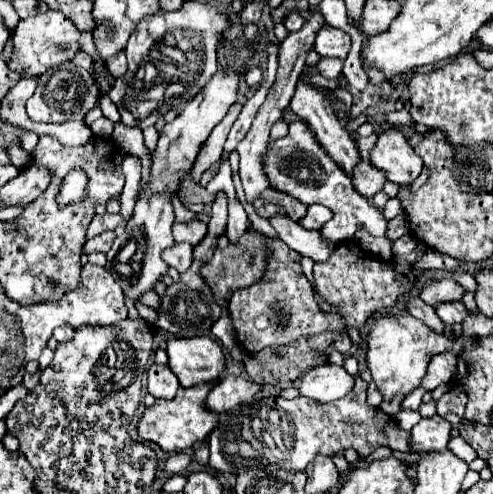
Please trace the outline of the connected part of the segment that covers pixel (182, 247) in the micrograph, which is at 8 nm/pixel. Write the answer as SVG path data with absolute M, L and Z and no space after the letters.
M176 242L172 248L168 248L164 252L162 258L166 260L166 264L174 266L178 272L186 272L186 268L190 268L190 264L192 264L192 252L194 252L192 244Z

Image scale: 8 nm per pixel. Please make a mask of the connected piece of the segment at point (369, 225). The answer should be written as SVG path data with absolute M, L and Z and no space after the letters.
M294 120L290 124L290 130L284 138L276 142L268 142L268 156L264 160L264 170L270 178L270 186L274 190L288 192L290 196L298 198L304 204L322 204L328 206L334 216L328 220L328 224L322 226L322 238L324 240L334 240L334 242L344 242L346 238L352 240L358 230L366 230L372 236L386 236L388 230L388 218L370 204L364 196L356 192L352 186L350 178L340 170L338 164L330 160L330 156L324 152L324 148L316 142L314 134L308 130L308 126L300 120Z

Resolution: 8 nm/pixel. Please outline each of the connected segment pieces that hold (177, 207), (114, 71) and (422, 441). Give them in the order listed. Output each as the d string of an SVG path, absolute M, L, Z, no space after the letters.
M174 194L174 214L176 214L176 222L190 222L190 220L196 220L196 218L198 218L196 212L188 210L188 208L180 202L178 194Z
M122 50L118 56L106 60L106 68L108 68L110 74L116 76L116 78L118 78L118 76L124 76L124 72L126 72L126 52Z
M442 416L422 418L410 432L410 444L418 452L444 452L448 448L452 424Z

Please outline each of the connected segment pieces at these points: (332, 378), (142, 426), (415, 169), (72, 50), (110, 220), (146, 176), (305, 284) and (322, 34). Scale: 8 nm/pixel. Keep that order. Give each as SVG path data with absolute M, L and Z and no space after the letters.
M314 366L300 380L300 394L318 402L334 402L350 392L354 386L352 374L344 370L344 366Z
M196 384L194 388L180 388L172 400L156 400L154 406L146 408L138 420L138 434L142 440L158 444L164 452L182 452L194 442L204 440L218 424L220 414L206 408L206 396L212 384Z
M386 130L380 134L374 150L372 164L386 172L390 182L410 186L422 172L422 158L410 148L408 138L400 130Z
M48 10L44 14L26 18L18 22L18 28L14 30L14 52L12 58L8 60L12 70L24 72L26 76L34 74L44 74L46 70L60 66L64 62L72 62L76 52L80 50L78 40L82 36L80 28L74 28L74 22L58 10Z
M118 212L118 214L96 214L94 218L92 218L92 222L90 222L90 230L86 232L86 238L92 238L92 236L98 236L98 234L102 234L102 232L108 232L108 230L114 230L116 226L120 226L120 224L126 224L126 220L122 218L122 214Z
M114 124L114 132L112 132L112 140L124 150L124 152L132 152L134 156L138 156L142 160L142 180L140 180L140 192L136 196L136 200L140 200L140 196L144 194L146 184L152 178L152 152L146 148L144 144L144 134L140 128L126 128L124 124Z
M264 236L264 240L266 248L270 248L266 258L266 276L250 288L238 288L238 292L228 300L228 312L236 328L238 344L242 344L250 354L268 346L278 348L292 344L302 336L316 336L328 328L328 322L316 304L314 290L302 272L298 252L290 252L290 248L286 248L278 238Z
M322 28L314 42L314 48L320 56L338 56L342 60L348 56L350 46L352 46L350 34L338 28Z

